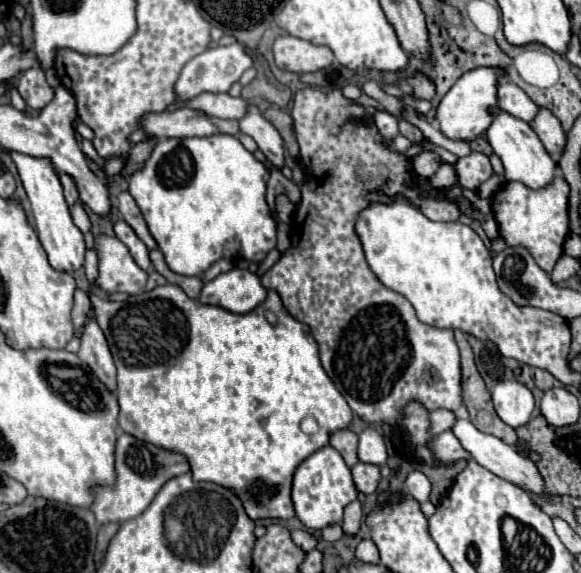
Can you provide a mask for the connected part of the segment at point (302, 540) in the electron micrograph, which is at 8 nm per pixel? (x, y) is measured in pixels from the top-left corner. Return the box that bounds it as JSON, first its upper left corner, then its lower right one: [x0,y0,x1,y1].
[291,530,317,552]

